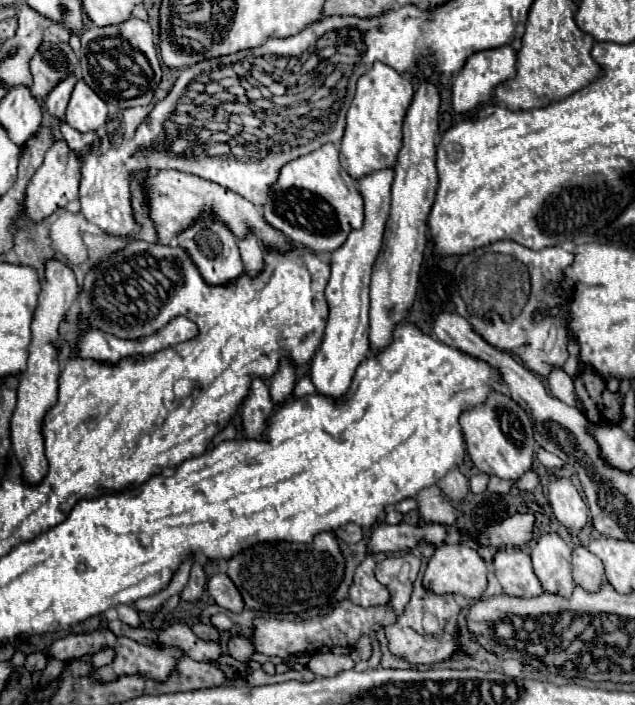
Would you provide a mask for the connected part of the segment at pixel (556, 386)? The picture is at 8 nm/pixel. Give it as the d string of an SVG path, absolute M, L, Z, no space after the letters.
M554 367L546 375L546 381L548 381L550 391L552 391L554 397L558 397L560 401L564 401L566 405L578 407L578 399L574 399L574 383L572 383L572 377L562 367Z

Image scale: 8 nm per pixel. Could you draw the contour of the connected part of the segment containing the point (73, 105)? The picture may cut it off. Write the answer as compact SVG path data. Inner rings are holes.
M80 79L72 91L64 121L80 133L104 131L104 125L108 121L108 107Z

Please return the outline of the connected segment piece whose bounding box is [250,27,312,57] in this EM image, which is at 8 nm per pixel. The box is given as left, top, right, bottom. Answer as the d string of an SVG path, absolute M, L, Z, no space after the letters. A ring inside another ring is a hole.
M306 27L300 35L294 35L290 39L268 39L262 47L256 47L250 51L250 57L300 57L312 43L312 29Z

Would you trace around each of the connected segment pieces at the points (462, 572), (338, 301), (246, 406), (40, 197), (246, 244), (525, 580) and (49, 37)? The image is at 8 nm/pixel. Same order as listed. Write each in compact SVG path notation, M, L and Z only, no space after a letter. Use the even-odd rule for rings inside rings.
M442 543L436 547L432 559L428 561L426 573L424 573L424 587L444 595L444 593L458 593L466 599L480 599L486 591L488 583L488 567L478 555L476 549L468 547L466 543Z
M382 169L358 181L360 193L364 197L364 211L366 211L364 227L358 231L352 231L346 243L332 253L330 279L326 287L330 317L326 323L324 339L312 359L312 369L310 369L310 379L316 385L316 391L322 391L322 395L342 395L342 391L350 387L350 379L354 377L358 363L362 363L362 359L366 359L366 355L370 353L370 341L368 341L370 275L382 245L384 227L388 221L392 179L394 179L394 169Z
M254 377L250 383L250 391L240 407L244 437L258 439L258 435L262 435L262 431L266 429L266 419L272 415L272 411L274 411L274 403L270 399L266 379Z
M54 141L52 147L44 155L44 163L34 173L34 177L30 179L30 183L26 187L24 201L22 201L24 219L34 221L34 223L48 219L54 211L58 211L60 207L64 207L66 203L74 201L74 199L78 199L78 183L80 183L78 159L74 159L74 155L70 155L66 141Z
M250 237L250 239L244 239L238 243L238 249L240 249L240 257L242 257L242 263L244 263L244 275L248 277L256 277L264 271L264 249L262 245L258 243L258 239Z
M518 547L502 549L494 555L492 565L504 593L518 597L534 597L542 593L542 585L532 569L528 551Z
M52 23L52 25L44 31L44 41L60 43L60 41L68 41L68 39L70 39L70 31L66 31L64 27L58 27L56 23Z

